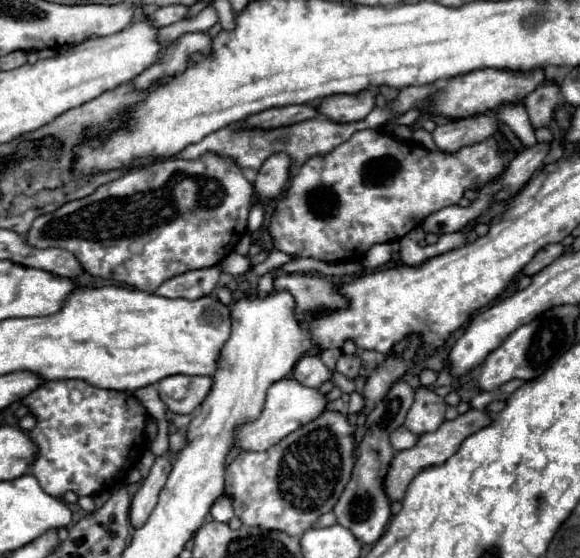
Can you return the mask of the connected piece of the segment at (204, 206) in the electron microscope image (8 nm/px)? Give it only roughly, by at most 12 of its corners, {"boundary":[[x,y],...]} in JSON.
{"boundary":[[163,159],[39,215],[23,239],[153,293],[225,259],[253,185]]}

